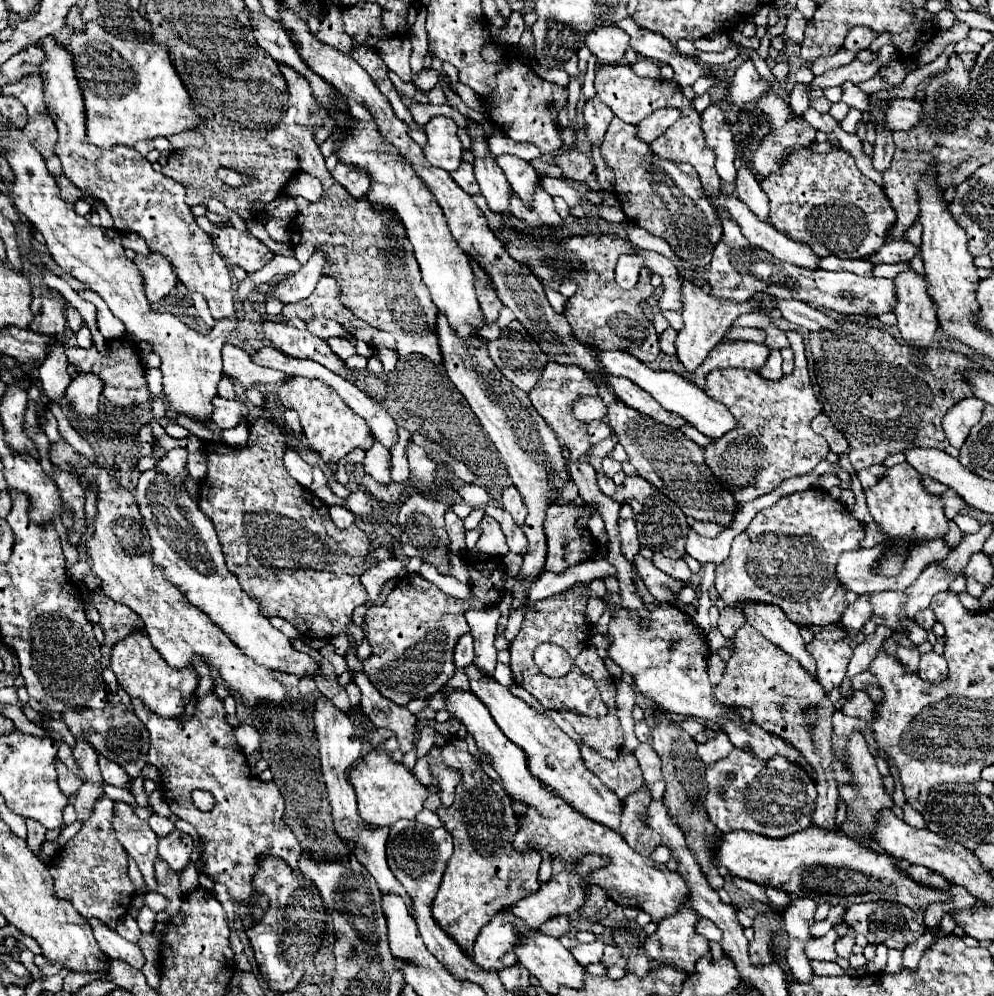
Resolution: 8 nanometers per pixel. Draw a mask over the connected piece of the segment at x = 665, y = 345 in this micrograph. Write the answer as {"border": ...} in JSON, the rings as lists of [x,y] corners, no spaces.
{"border":[[[668,327],[662,335],[660,335],[660,349],[666,353],[666,355],[674,355],[676,347],[674,347],[674,339],[676,339],[676,331],[672,327]]]}

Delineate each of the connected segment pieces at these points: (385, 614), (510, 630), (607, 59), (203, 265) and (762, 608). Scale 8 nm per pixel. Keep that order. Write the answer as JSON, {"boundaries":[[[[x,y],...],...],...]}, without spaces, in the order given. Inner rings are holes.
{"boundaries":[[[[486,557],[482,561],[468,561],[468,559],[464,559],[464,561],[466,561],[468,573],[470,573],[470,591],[472,591],[470,599],[450,597],[450,595],[442,593],[434,583],[424,579],[420,573],[408,573],[396,583],[396,587],[390,591],[384,605],[372,605],[364,615],[364,625],[368,625],[366,639],[372,647],[370,657],[364,659],[364,673],[372,681],[372,685],[386,699],[394,701],[396,705],[406,705],[412,699],[426,699],[428,695],[438,693],[442,689],[442,685],[446,685],[446,681],[456,671],[456,665],[454,665],[454,645],[458,643],[456,639],[470,631],[466,617],[464,617],[464,611],[466,609],[488,609],[488,607],[500,603],[500,599],[506,595],[504,571],[502,569],[492,569],[492,571],[488,569],[488,567],[504,567],[500,557]],[[402,653],[414,653],[416,657],[404,659]]],[[[518,607],[510,617],[508,617],[508,625],[506,625],[506,629],[504,629],[504,637],[508,639],[508,641],[512,641],[516,635],[518,635],[518,631],[520,631],[520,621],[524,619],[524,613],[526,613],[526,609],[522,607]]],[[[596,27],[586,35],[586,45],[600,63],[622,63],[630,49],[630,37],[620,27]]],[[[52,35],[42,37],[38,43],[46,53],[40,75],[44,83],[44,101],[58,129],[56,155],[62,161],[64,175],[82,191],[98,195],[104,201],[118,233],[138,233],[146,239],[150,251],[170,257],[170,265],[174,265],[178,279],[188,291],[196,291],[206,297],[214,319],[236,315],[230,269],[216,253],[210,235],[196,225],[196,219],[184,201],[186,191],[182,183],[156,173],[150,161],[132,147],[116,145],[106,151],[88,143],[84,101],[72,67],[72,55]]],[[[750,603],[744,607],[744,617],[770,643],[774,643],[782,651],[790,653],[794,659],[798,659],[802,669],[806,669],[808,673],[812,673],[816,677],[814,657],[810,657],[810,653],[806,653],[806,643],[800,635],[800,627],[796,623],[788,621],[786,615],[782,613],[782,609],[778,609],[774,605]]]]}

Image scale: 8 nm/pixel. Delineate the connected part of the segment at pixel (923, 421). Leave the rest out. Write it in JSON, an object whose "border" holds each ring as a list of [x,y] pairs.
{"border":[[[848,323],[844,331],[812,331],[808,335],[808,345],[816,363],[816,379],[820,385],[820,401],[824,413],[834,423],[834,427],[848,439],[848,455],[856,471],[878,465],[888,455],[904,451],[908,447],[946,449],[948,439],[942,429],[942,417],[960,399],[972,397],[972,389],[962,377],[962,369],[976,367],[970,357],[946,349],[928,349],[928,367],[914,367],[910,363],[912,349],[908,345],[900,345],[886,331],[860,327],[858,323]]]}

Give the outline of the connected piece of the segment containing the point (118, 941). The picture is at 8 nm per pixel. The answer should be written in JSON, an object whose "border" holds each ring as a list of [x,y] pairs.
{"border":[[[90,919],[88,921],[92,925],[92,931],[94,931],[94,937],[102,949],[102,953],[106,953],[108,957],[112,959],[122,959],[126,961],[128,965],[132,965],[134,969],[142,971],[144,967],[144,955],[140,951],[138,945],[130,943],[128,939],[120,937],[116,931],[110,931],[106,925],[102,925],[102,921],[98,919]]]}

